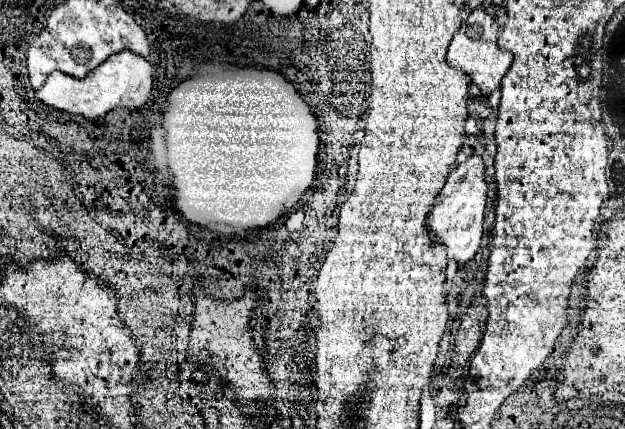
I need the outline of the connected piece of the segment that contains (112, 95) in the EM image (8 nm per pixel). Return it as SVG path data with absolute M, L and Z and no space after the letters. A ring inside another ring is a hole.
M120 51L106 59L102 65L86 73L84 79L74 79L62 71L52 71L44 85L36 91L36 97L52 109L82 115L86 119L102 119L108 111L122 107L122 109L136 109L142 107L152 91L152 65L130 51Z

